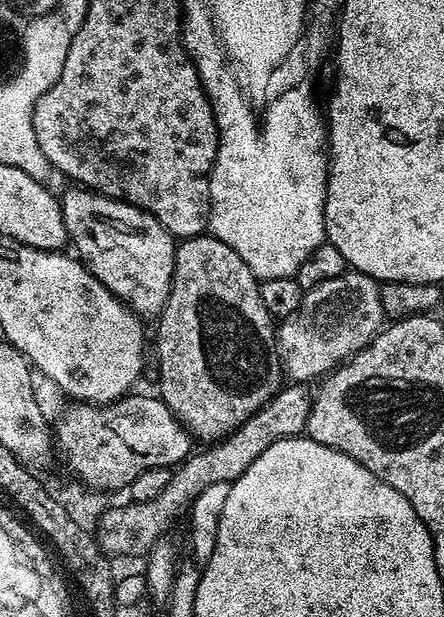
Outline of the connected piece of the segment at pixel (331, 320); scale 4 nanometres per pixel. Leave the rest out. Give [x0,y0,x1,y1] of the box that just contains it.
[276,270,385,385]

